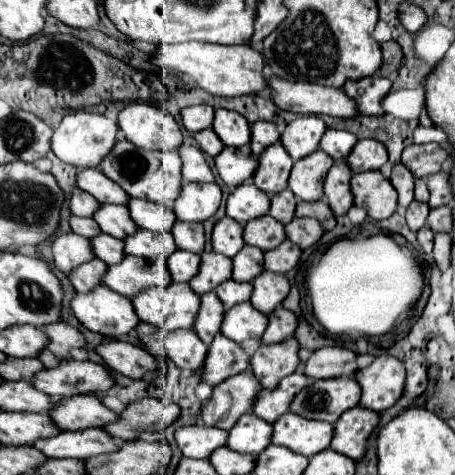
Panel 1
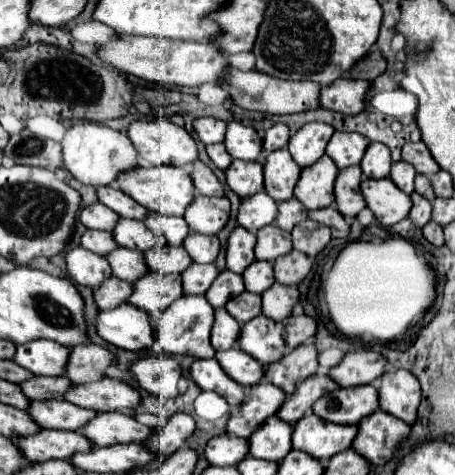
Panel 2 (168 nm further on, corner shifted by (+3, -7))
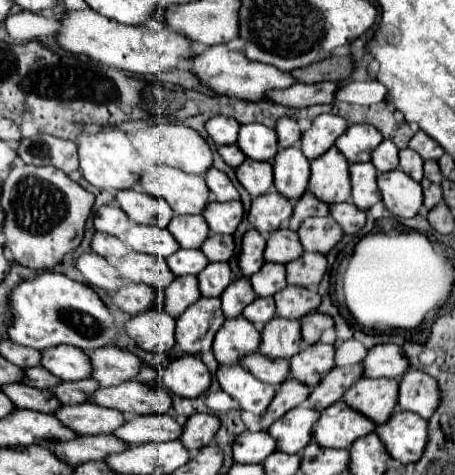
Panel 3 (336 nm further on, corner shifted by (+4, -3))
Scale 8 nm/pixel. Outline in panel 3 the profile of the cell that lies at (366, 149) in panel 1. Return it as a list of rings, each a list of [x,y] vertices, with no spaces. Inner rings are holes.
[[[383,141],[377,149],[373,149],[373,165],[379,173],[393,171],[399,167],[399,149],[393,141]]]

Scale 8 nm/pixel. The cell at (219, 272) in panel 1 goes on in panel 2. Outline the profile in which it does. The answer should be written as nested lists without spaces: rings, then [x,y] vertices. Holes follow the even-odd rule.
[[[220,271],[218,277],[214,279],[214,283],[210,285],[210,289],[204,293],[204,297],[208,299],[208,303],[212,307],[224,307],[226,299],[240,295],[244,291],[244,283],[242,277],[238,273],[232,271]]]

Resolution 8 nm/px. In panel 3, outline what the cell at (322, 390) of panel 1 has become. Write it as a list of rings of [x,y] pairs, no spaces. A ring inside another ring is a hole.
[[[359,379],[345,395],[343,401],[355,411],[361,411],[377,425],[383,425],[391,419],[399,397],[399,381],[397,379]]]

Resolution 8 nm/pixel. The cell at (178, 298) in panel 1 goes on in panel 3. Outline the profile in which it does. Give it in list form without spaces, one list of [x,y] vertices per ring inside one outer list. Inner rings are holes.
[[[201,297],[177,319],[177,347],[189,355],[201,355],[211,351],[213,337],[223,325],[225,317],[221,313],[221,301]]]

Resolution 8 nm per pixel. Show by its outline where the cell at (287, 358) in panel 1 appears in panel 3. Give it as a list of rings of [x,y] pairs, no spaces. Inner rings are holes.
[[[315,343],[291,359],[291,377],[315,387],[335,367],[335,345]]]

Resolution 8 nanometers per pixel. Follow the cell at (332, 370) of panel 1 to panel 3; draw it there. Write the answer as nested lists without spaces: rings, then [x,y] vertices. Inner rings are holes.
[[[393,343],[375,345],[369,349],[365,361],[365,375],[367,377],[393,377],[399,379],[405,375],[405,371],[411,369],[407,355],[403,353],[403,347]]]

